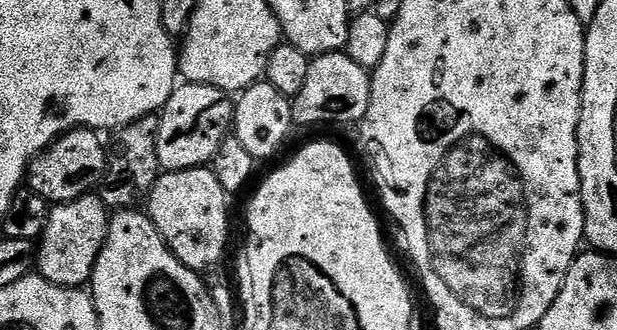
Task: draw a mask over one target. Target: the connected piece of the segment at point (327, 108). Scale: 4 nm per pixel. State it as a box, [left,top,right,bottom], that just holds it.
[292,51,373,125]

